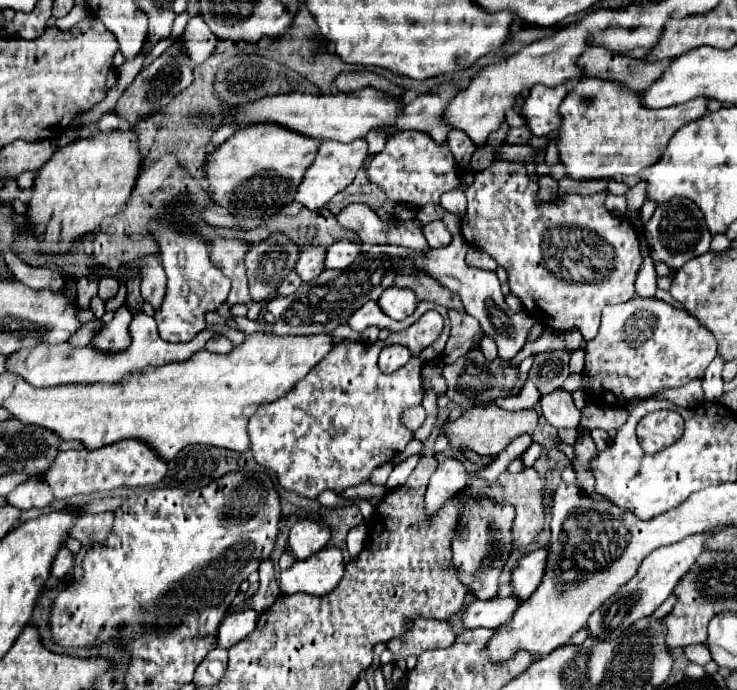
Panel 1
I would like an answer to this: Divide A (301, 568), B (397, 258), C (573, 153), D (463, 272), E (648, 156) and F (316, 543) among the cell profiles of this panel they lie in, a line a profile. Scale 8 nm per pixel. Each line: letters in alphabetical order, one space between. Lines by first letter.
A
B D
C E
F

